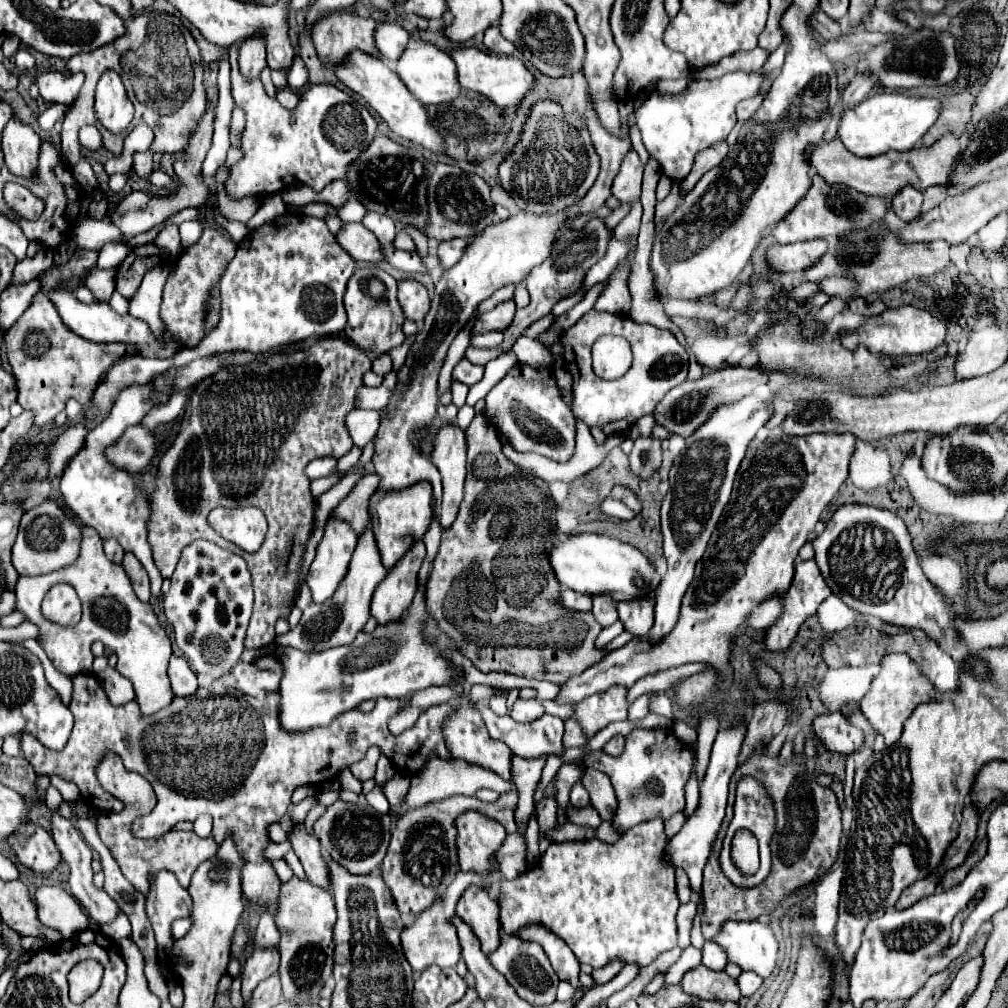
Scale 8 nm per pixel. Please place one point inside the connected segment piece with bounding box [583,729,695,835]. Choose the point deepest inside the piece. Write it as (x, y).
(649, 778)

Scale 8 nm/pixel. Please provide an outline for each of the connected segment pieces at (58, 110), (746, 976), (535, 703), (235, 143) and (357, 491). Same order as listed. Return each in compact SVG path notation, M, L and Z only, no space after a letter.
M61 103L51 105L45 113L41 113L41 115L39 115L39 127L41 127L41 129L45 129L45 131L51 131L51 129L53 129L53 125L55 125L55 121L57 121L59 117L63 117L63 115L65 115L65 111L67 111L67 107L65 107L65 105L61 105Z
M743 971L739 977L737 977L737 985L739 985L739 991L743 997L749 997L753 995L759 987L761 987L763 979L757 977L755 973L749 973L749 971Z
M517 699L509 715L519 723L529 723L529 721L535 721L537 717L541 717L543 713L545 711L543 711L539 699Z
M235 106L230 123L230 141L232 148L241 147L241 135L245 129L245 112L239 106Z
M377 474L366 475L361 482L354 486L351 495L337 509L337 517L345 517L345 521L351 523L351 527L355 529L357 535L361 535L367 525L367 517L369 517L367 503L369 503L369 497L373 495L378 484L379 476Z

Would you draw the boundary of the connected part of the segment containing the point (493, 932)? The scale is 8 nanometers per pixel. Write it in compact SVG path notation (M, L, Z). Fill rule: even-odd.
M465 889L457 903L457 917L479 937L485 955L491 955L499 947L499 907L497 901L489 899L485 889Z

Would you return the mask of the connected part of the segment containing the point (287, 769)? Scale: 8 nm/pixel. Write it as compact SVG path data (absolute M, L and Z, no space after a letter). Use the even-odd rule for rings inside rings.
M259 657L255 663L239 661L231 673L215 679L211 687L199 687L191 697L175 697L165 711L147 719L141 717L137 701L115 707L109 703L95 675L79 673L73 675L73 699L69 709L75 717L75 727L67 747L61 753L49 751L35 737L23 735L23 755L37 775L53 773L65 781L73 781L87 805L99 811L119 813L123 803L109 795L95 775L101 753L117 753L125 767L147 777L157 793L155 809L135 819L131 823L131 833L139 839L155 839L165 835L179 821L195 821L199 813L209 813L213 817L213 841L221 845L225 837L231 837L237 849L241 849L241 857L245 857L241 889L249 905L261 911L269 909L275 915L281 881L271 863L263 859L263 849L269 843L265 827L287 815L293 791L299 785L319 787L343 767L361 761L373 745L377 745L399 771L419 773L433 757L449 761L453 755L443 739L443 721L455 711L449 703L429 707L411 729L393 735L387 729L387 721L397 715L407 701L381 697L371 713L353 709L339 715L329 727L315 727L305 733L285 733L279 725L277 689L281 675L283 667L277 657ZM351 731L355 731L353 743L349 743ZM125 735L131 737L133 749L125 747Z

